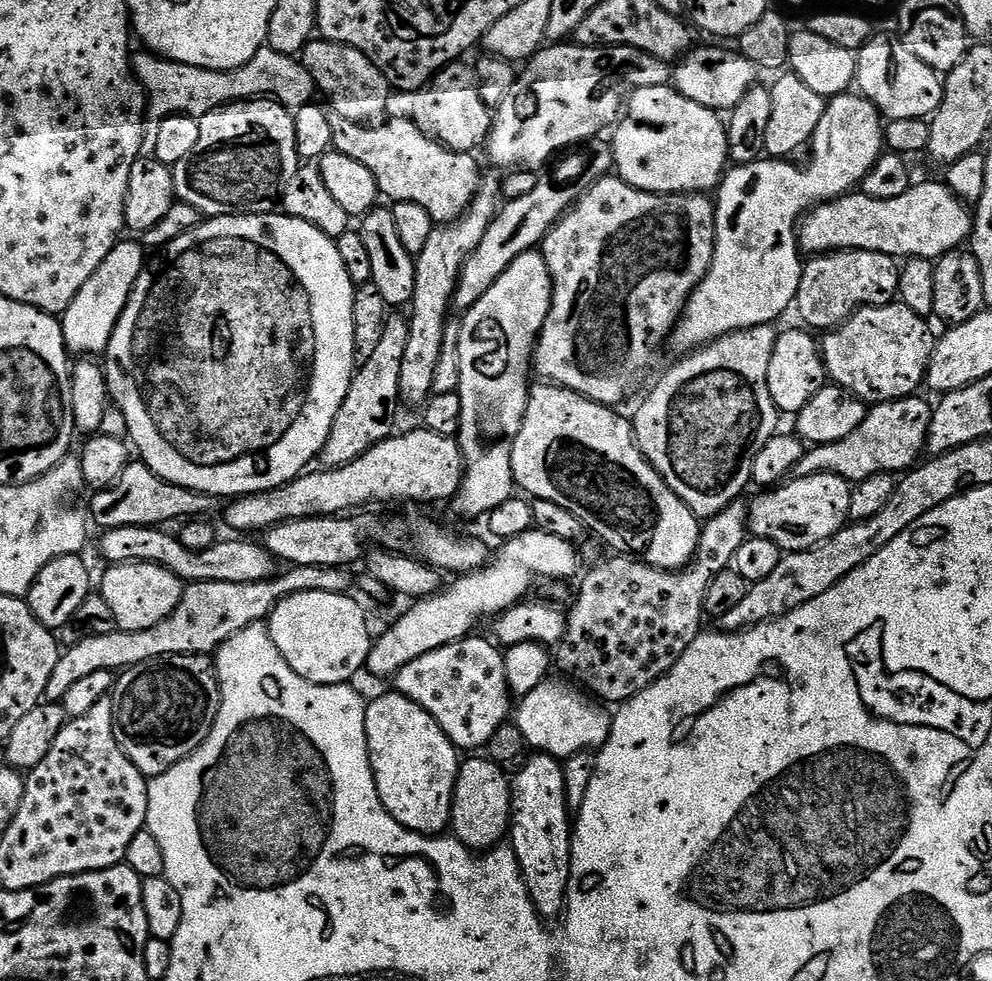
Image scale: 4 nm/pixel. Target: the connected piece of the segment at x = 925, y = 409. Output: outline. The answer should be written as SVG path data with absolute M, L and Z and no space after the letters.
M913 394L907 396L904 400L891 400L885 404L869 407L862 426L858 426L858 430L854 430L854 434L846 434L846 438L842 438L838 442L809 447L805 451L804 457L796 463L795 475L813 476L819 472L829 472L835 476L841 476L843 480L859 482L870 478L874 474L882 474L883 472L907 473L921 459L920 451L922 453L925 451L928 442L933 405L931 403L927 404L922 397L923 395Z

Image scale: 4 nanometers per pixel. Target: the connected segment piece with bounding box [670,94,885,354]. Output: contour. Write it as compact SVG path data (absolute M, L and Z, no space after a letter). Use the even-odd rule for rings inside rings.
M845 94L842 96L833 96L827 101L822 118L816 127L816 134L812 137L810 145L812 157L809 158L808 164L804 164L799 168L798 165L792 164L796 162L785 162L780 158L761 158L755 160L753 164L738 164L729 167L720 182L718 189L718 195L720 195L720 197L715 197L714 200L714 207L716 209L716 249L714 250L712 265L706 274L706 278L702 278L700 285L692 292L692 296L688 300L688 305L684 308L684 313L680 315L680 320L672 330L670 344L673 344L673 346L680 351L680 354L691 354L695 352L697 348L702 348L705 344L712 344L718 338L722 338L731 332L737 332L743 328L762 326L763 324L772 324L776 322L776 319L778 319L787 308L791 309L796 303L798 286L802 282L802 274L804 273L800 241L798 239L798 225L800 221L803 220L806 213L815 208L817 204L827 204L830 200L837 200L839 196L849 195L857 185L864 181L866 174L876 164L876 161L880 159L884 147L884 133L882 131L882 117L880 113L877 112L874 105L864 99L863 96L859 94Z

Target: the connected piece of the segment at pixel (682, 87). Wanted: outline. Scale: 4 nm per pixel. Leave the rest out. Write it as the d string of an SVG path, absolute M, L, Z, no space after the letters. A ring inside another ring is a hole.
M720 46L724 48L699 48L693 47L680 57L678 63L672 68L671 83L676 91L680 92L686 98L690 98L690 102L698 102L698 106L706 106L710 111L717 114L727 114L732 111L734 106L738 106L738 102L742 102L742 98L747 92L757 87L758 69L755 64L740 55L739 51L730 49L728 46Z

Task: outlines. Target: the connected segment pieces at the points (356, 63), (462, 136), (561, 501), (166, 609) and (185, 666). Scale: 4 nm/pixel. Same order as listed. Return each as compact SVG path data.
M314 38L304 47L302 63L304 69L314 78L317 89L328 95L328 100L332 103L331 111L335 115L355 124L369 126L385 119L384 111L388 108L390 85L378 70L378 66L374 66L374 62L366 58L366 54L345 44Z
M464 62L448 64L442 71L437 72L424 87L411 93L412 123L422 130L434 142L451 152L471 153L485 143L488 130L492 126L493 113L482 102L480 89L476 83L476 73Z
M551 382L533 383L528 394L526 414L522 418L522 430L518 430L518 438L514 438L514 446L512 447L512 479L519 487L521 484L529 492L529 494L527 493L529 497L554 502L554 506L562 506L562 510L566 510L574 518L583 522L585 529L591 535L593 532L594 535L601 536L613 548L611 550L613 553L629 552L633 557L643 560L646 564L652 564L655 568L665 570L687 568L695 557L696 547L700 541L701 521L686 506L686 502L682 502L682 498L678 498L678 494L674 494L674 490L670 490L670 486L666 486L666 482L660 477L658 470L654 470L654 466L650 466L650 462L636 444L636 434L632 431L631 419L627 415L625 417L619 416L616 412L619 411L615 407L587 400L582 394L569 388L561 388L558 384Z
M114 564L107 570L101 580L99 577L98 592L106 598L110 610L114 610L117 629L146 630L162 622L178 606L182 582L170 570L153 564Z
M207 655L203 656L163 656L157 660L150 662L142 662L133 668L126 668L119 673L116 687L110 696L112 709L114 710L114 734L118 746L128 755L130 762L134 762L134 766L138 766L138 770L146 778L162 775L166 770L170 770L170 766L177 764L179 760L184 760L194 750L198 750L198 746L202 746L207 740L210 730L214 726L214 722L218 718L218 710L220 709L220 680L216 677L216 665Z

